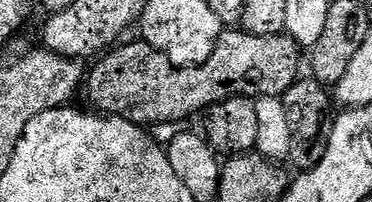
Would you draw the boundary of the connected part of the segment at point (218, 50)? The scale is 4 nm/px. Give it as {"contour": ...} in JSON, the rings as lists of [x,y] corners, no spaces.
{"contour":[[[243,29],[221,30],[214,53],[197,67],[176,67],[149,43],[116,45],[91,64],[86,75],[88,99],[97,112],[131,123],[180,123],[236,95],[282,97],[296,83],[301,48],[287,33],[249,35]]]}

